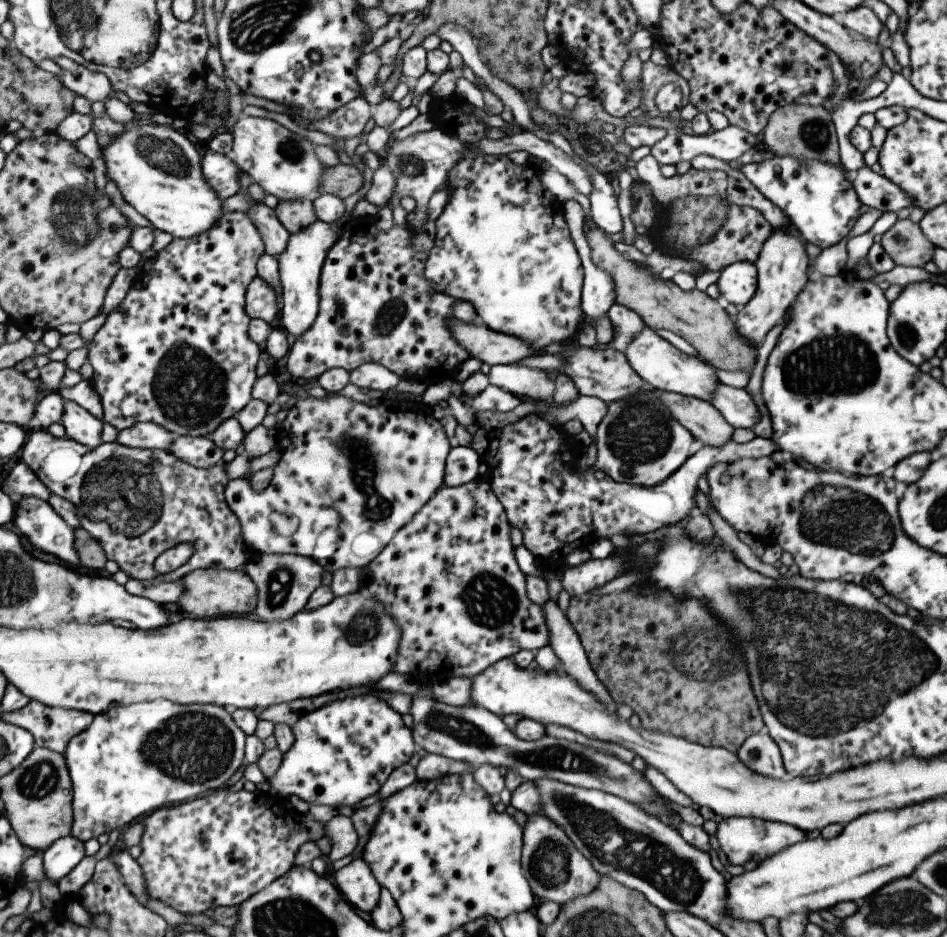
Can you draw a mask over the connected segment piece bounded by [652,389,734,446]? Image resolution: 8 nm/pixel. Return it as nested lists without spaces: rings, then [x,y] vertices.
[[[652,390],[661,404],[671,412],[673,420],[705,446],[721,446],[730,440],[733,427],[708,402],[679,393]]]

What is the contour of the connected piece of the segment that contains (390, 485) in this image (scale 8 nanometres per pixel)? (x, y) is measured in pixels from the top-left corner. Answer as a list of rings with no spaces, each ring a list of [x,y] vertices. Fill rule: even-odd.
[[[340,393],[337,396],[327,394],[319,399],[307,395],[297,399],[287,410],[278,433],[275,444],[280,458],[272,467],[273,474],[265,490],[253,492],[247,478],[243,477],[229,480],[224,488],[225,502],[241,524],[245,548],[254,555],[305,556],[330,573],[342,568],[363,569],[443,485],[449,441],[439,420],[431,416],[428,407],[415,401],[405,405],[393,405],[386,401],[368,405],[353,402]],[[283,516],[291,522],[297,520],[295,530],[287,536],[275,530]]]

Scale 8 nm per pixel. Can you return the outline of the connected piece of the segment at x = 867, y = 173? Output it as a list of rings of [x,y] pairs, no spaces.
[[[869,167],[858,168],[852,175],[851,186],[861,204],[879,212],[896,212],[902,208],[913,207],[905,192],[889,182],[885,176],[873,173]]]

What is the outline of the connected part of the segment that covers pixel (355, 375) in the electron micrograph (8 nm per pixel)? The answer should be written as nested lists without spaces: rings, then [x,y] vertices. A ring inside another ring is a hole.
[[[363,363],[348,374],[349,383],[371,391],[391,390],[399,380],[396,374],[375,363]]]

